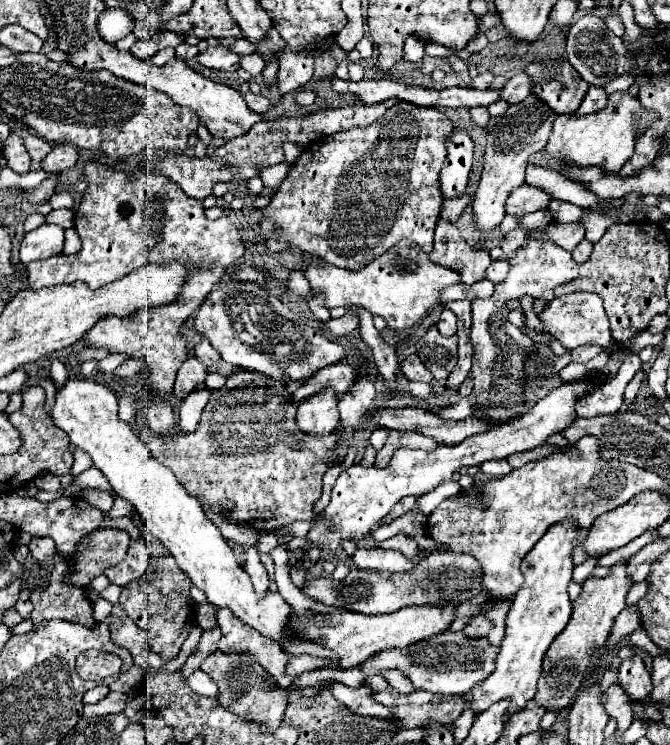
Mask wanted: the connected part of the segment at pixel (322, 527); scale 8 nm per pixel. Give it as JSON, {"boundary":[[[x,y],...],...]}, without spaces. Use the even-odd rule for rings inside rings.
{"boundary":[[[588,376],[582,380],[572,380],[552,390],[546,398],[536,402],[526,414],[514,418],[508,424],[496,426],[488,432],[474,434],[456,446],[438,446],[434,452],[398,448],[388,464],[388,468],[364,468],[360,464],[344,470],[334,488],[330,504],[312,520],[308,532],[308,542],[316,544],[322,552],[342,552],[342,540],[362,540],[372,532],[374,526],[392,510],[392,506],[404,496],[422,496],[424,492],[434,490],[444,480],[452,480],[454,474],[464,466],[478,466],[484,460],[500,460],[510,454],[532,450],[544,444],[552,434],[566,430],[576,420],[576,402],[588,392],[598,390],[602,384]],[[330,524],[330,526],[328,526]]]}

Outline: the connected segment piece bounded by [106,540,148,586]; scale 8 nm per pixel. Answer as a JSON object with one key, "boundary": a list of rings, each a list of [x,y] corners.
{"boundary":[[[138,540],[138,542],[130,544],[128,554],[120,564],[108,568],[106,576],[110,578],[112,584],[126,586],[126,584],[138,580],[146,572],[146,564],[148,564],[148,552],[144,546],[144,540]]]}

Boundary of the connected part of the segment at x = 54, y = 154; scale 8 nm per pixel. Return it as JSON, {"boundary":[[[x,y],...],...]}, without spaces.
{"boundary":[[[56,144],[50,154],[40,162],[40,170],[44,172],[64,172],[72,168],[78,160],[78,152],[72,144]]]}

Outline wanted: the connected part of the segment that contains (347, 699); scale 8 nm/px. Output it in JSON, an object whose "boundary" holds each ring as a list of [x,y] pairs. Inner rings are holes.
{"boundary":[[[332,684],[330,690],[334,692],[336,700],[340,700],[342,704],[346,704],[348,708],[352,708],[352,712],[358,712],[360,716],[380,716],[380,718],[390,718],[390,710],[378,702],[374,702],[372,690],[366,686],[360,688],[348,688],[344,684]]]}

